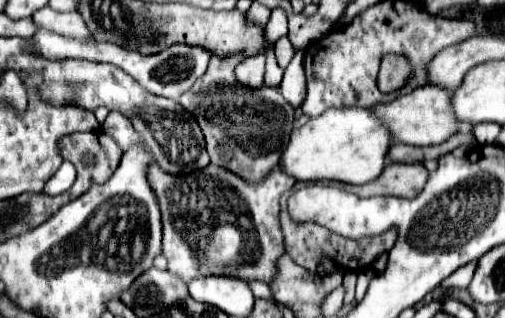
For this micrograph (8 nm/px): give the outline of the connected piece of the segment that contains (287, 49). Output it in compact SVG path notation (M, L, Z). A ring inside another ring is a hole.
M281 37L277 43L275 43L275 57L277 57L277 63L281 69L285 69L289 65L289 61L293 59L295 55L295 47L291 45L291 41L287 37Z

